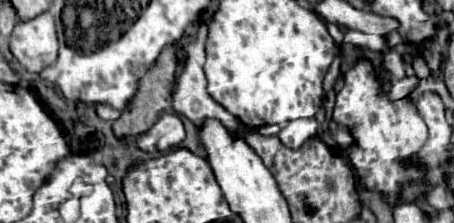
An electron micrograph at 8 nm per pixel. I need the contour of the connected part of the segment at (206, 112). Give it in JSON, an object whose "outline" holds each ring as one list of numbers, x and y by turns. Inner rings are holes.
{"outline":[[201,22,197,33,197,40,186,47,188,59,186,59,184,71,180,73,178,83,176,83,176,93,174,93,174,101,172,101,172,111,178,113,178,115,184,115,186,119,190,119,196,129,202,129,202,125,204,125,206,119,218,119,228,131,236,131,238,125,240,125,240,121,238,121,234,115,230,115,224,107,220,107,220,105,208,95,208,91,206,91,204,63,206,61,205,42,207,34,208,25,205,22]]}

